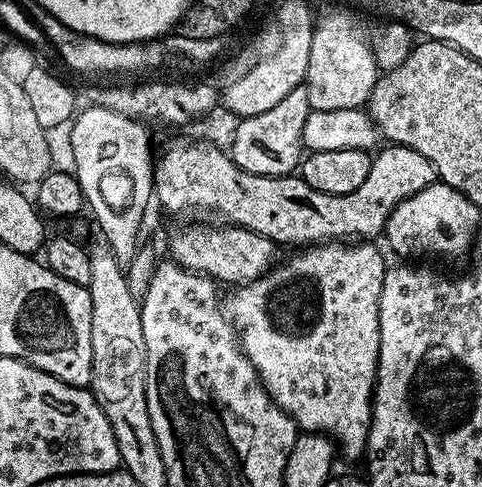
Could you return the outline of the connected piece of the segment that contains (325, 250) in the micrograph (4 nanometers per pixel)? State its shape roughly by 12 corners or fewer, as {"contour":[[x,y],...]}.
{"contour":[[309,244],[226,313],[301,431],[365,453],[386,261]]}

